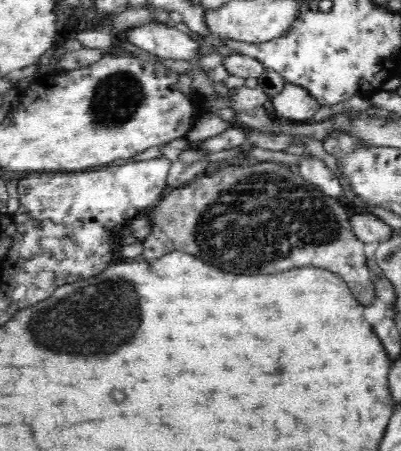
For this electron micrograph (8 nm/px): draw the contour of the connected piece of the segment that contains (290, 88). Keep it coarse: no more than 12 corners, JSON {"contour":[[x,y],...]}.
{"contour":[[286,84],[272,100],[278,120],[308,122],[320,102]]}

